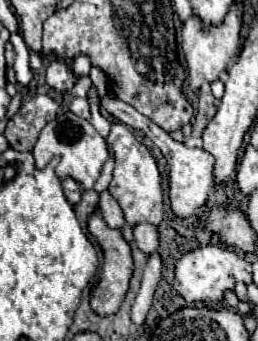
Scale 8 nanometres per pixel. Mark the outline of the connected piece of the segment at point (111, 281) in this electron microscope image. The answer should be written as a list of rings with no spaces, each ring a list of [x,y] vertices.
[[[92,212],[88,216],[88,230],[90,234],[96,238],[96,242],[100,244],[102,252],[104,252],[104,264],[102,264],[102,274],[100,274],[100,280],[96,284],[96,288],[92,290],[92,300],[90,300],[90,306],[106,316],[106,314],[114,314],[122,300],[124,300],[124,294],[128,290],[128,282],[130,282],[130,276],[132,276],[132,270],[134,270],[134,264],[132,264],[132,250],[130,250],[130,244],[126,242],[122,230],[118,228],[108,228],[108,224],[104,224],[104,218],[100,216],[100,212]]]

